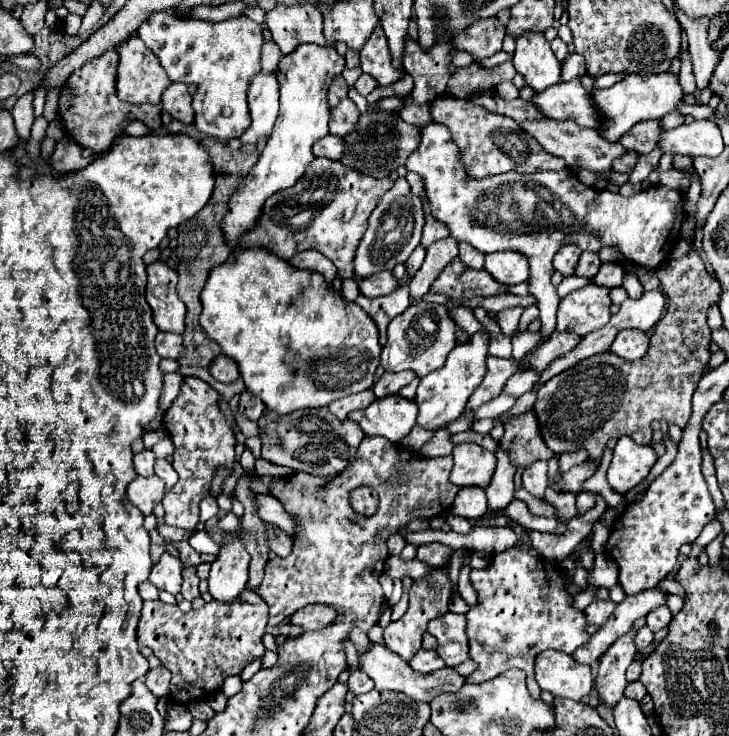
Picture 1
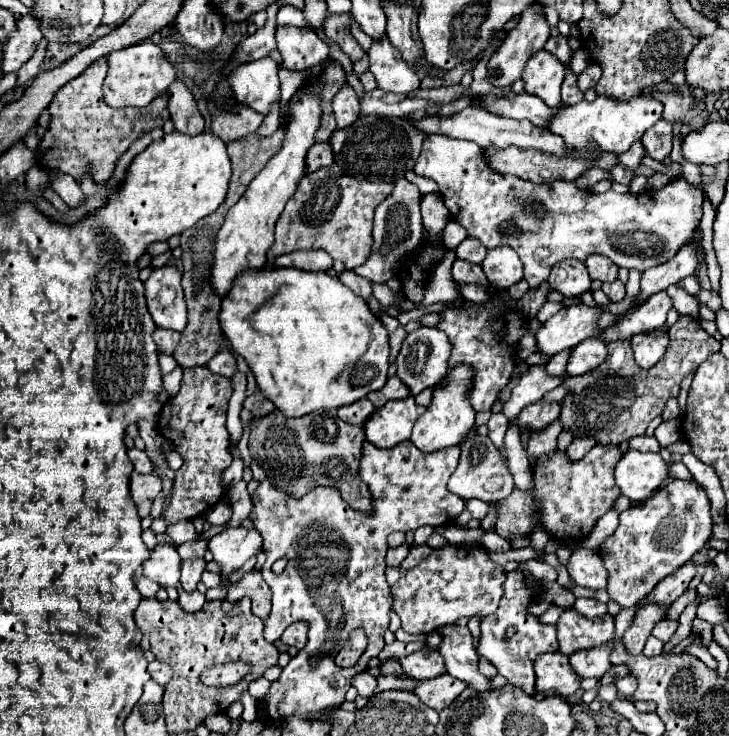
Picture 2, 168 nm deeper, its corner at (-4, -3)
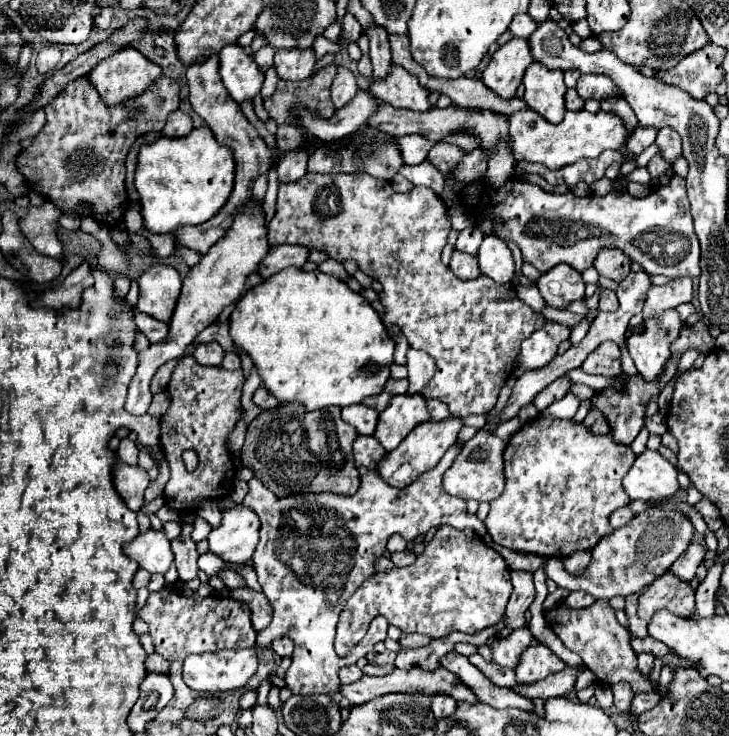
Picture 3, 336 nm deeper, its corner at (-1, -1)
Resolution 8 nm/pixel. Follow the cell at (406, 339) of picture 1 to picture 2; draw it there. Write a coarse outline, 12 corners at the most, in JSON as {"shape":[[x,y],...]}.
{"shape":[[438,327],[408,333],[396,375],[412,395],[448,373],[452,345]]}

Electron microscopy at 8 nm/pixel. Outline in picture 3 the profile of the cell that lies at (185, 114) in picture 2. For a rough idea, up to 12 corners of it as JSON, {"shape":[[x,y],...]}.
{"shape":[[173,111],[161,129],[163,137],[183,137],[193,129],[185,111]]}

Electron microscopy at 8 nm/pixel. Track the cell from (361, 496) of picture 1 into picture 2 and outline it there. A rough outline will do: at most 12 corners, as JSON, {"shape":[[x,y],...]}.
{"shape":[[334,409],[254,421],[248,447],[278,489],[340,487],[374,507],[358,479],[364,429]]}

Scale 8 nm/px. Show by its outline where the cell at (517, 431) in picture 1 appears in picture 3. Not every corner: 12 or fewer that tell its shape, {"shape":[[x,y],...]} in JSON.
{"shape":[[559,377],[533,399],[537,409],[549,407],[569,391],[569,377]]}

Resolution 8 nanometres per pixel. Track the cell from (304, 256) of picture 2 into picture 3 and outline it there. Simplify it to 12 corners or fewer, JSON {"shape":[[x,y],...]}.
{"shape":[[275,245],[257,271],[267,279],[285,267],[299,269],[309,251],[301,245]]}

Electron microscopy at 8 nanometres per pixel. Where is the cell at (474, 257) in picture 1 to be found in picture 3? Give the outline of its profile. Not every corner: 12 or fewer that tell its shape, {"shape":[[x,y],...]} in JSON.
{"shape":[[479,227],[459,231],[455,249],[475,255],[483,241]]}

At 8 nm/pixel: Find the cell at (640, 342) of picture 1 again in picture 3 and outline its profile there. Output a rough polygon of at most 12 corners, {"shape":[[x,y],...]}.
{"shape":[[675,309],[645,317],[627,339],[645,381],[655,381],[681,333]]}

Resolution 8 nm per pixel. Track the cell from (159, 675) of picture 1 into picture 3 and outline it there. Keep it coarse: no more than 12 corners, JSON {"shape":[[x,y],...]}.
{"shape":[[157,653],[147,655],[145,667],[169,673],[169,663]]}

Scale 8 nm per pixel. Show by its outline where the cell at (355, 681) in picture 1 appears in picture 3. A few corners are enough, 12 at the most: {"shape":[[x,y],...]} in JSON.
{"shape":[[357,665],[341,667],[341,683],[353,683],[363,673]]}

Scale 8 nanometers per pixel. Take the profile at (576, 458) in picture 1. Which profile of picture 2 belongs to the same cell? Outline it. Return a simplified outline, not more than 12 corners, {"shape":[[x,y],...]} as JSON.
{"shape":[[592,437],[574,439],[568,459],[580,461],[594,445]]}

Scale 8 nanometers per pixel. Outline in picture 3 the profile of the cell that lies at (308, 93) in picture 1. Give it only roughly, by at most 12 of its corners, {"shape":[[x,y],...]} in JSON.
{"shape":[[261,205],[183,279],[169,337],[139,351],[125,409],[145,415],[149,381],[235,303],[267,255]]}

